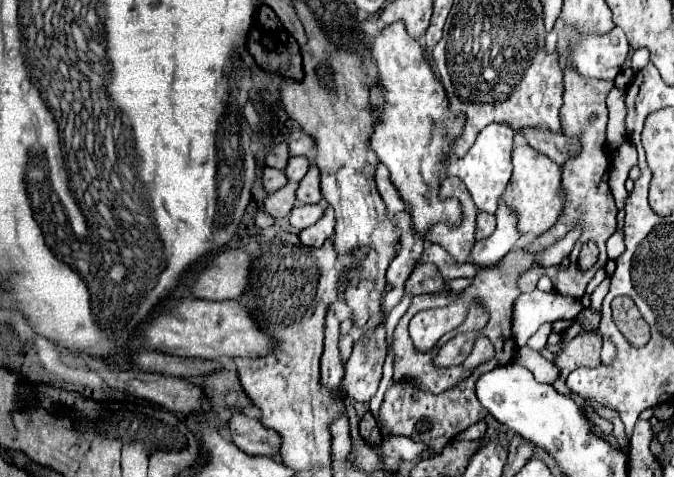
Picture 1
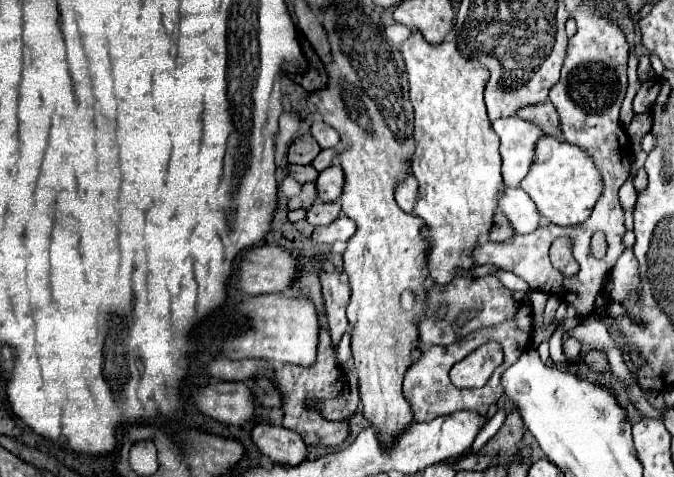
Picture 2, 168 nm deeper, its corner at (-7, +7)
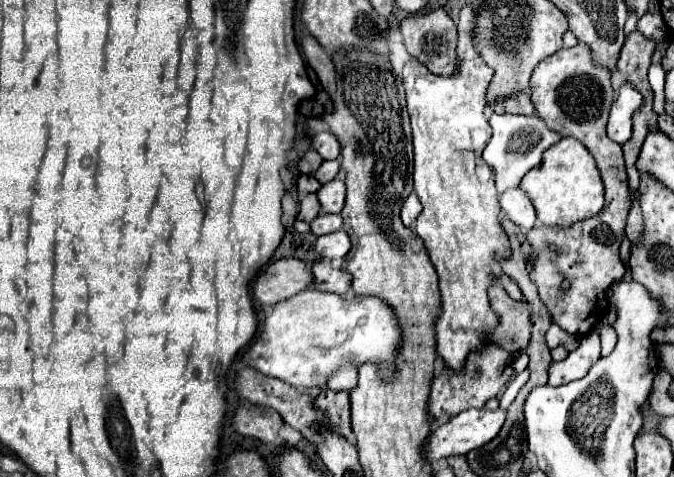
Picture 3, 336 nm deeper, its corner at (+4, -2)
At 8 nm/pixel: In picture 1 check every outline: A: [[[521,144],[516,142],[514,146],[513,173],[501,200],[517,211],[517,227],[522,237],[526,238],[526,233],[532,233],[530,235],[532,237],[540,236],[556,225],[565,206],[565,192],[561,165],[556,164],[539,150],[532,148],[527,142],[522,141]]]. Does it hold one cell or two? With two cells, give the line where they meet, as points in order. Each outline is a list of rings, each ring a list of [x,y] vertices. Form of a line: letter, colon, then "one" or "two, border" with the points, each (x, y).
A: one

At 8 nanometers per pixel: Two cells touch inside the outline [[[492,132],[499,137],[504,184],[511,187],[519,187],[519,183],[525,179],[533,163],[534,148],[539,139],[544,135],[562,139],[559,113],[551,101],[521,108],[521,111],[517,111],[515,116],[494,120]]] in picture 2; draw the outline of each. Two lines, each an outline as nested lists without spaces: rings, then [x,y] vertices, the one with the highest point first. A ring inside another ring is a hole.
[[[551,101],[521,108],[521,111],[517,111],[516,116],[532,122],[532,124],[539,127],[545,135],[562,139],[559,113],[557,113],[557,109],[555,109]]]
[[[516,115],[494,120],[492,132],[499,137],[504,184],[519,187],[533,163],[536,142],[545,134]]]

